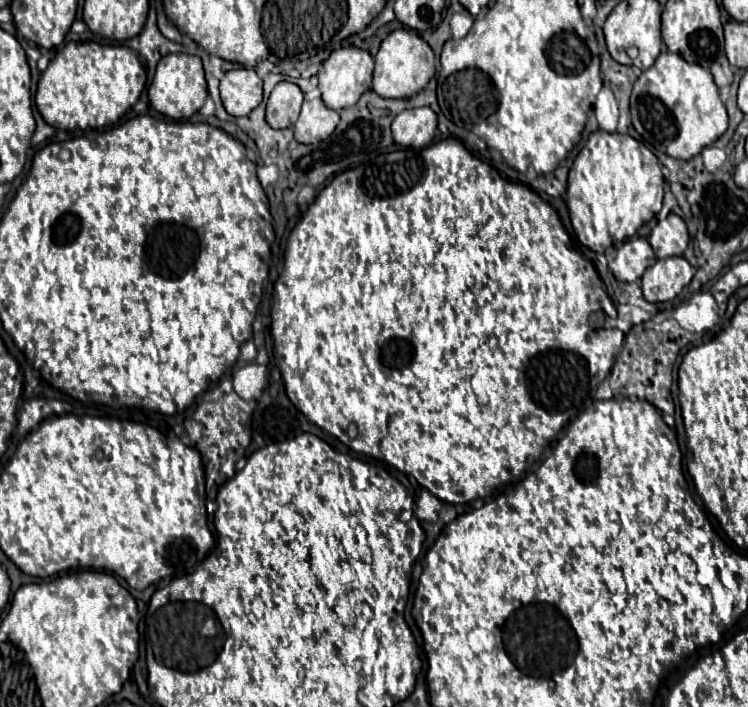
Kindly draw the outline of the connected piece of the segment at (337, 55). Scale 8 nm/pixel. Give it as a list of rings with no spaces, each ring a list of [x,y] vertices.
[[[347,46],[332,51],[330,57],[322,63],[322,67],[318,71],[318,81],[320,81],[318,87],[322,91],[324,103],[334,111],[352,107],[360,99],[360,95],[370,89],[370,85],[372,85],[372,69],[374,69],[374,59],[364,49]]]

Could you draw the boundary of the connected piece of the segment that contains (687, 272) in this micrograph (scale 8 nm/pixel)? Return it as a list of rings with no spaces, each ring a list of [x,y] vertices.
[[[684,257],[658,259],[648,267],[640,279],[646,301],[670,301],[674,299],[694,277],[694,267]]]

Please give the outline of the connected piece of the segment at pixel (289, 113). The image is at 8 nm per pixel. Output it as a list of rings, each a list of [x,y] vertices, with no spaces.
[[[280,81],[266,103],[266,121],[274,129],[292,127],[300,115],[300,105],[304,95],[300,87],[292,81]]]

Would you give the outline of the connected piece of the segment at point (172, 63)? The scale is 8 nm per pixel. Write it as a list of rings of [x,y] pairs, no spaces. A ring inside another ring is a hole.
[[[172,53],[158,63],[156,75],[154,75],[152,85],[148,89],[150,105],[158,113],[168,115],[172,119],[182,119],[182,117],[188,119],[196,111],[200,111],[206,97],[208,97],[208,85],[206,85],[206,79],[204,79],[204,69],[202,69],[200,57],[186,55],[186,53]]]

